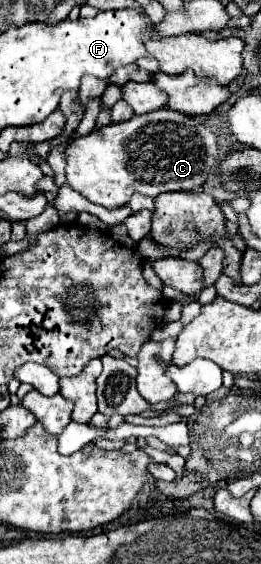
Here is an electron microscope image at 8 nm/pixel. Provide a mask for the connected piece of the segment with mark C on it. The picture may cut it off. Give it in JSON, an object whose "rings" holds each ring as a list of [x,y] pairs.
{"rings":[[[162,108],[74,140],[66,150],[66,162],[66,182],[76,192],[104,208],[120,208],[134,192],[154,198],[172,190],[196,190],[222,158],[218,138],[208,126],[196,116]]]}

